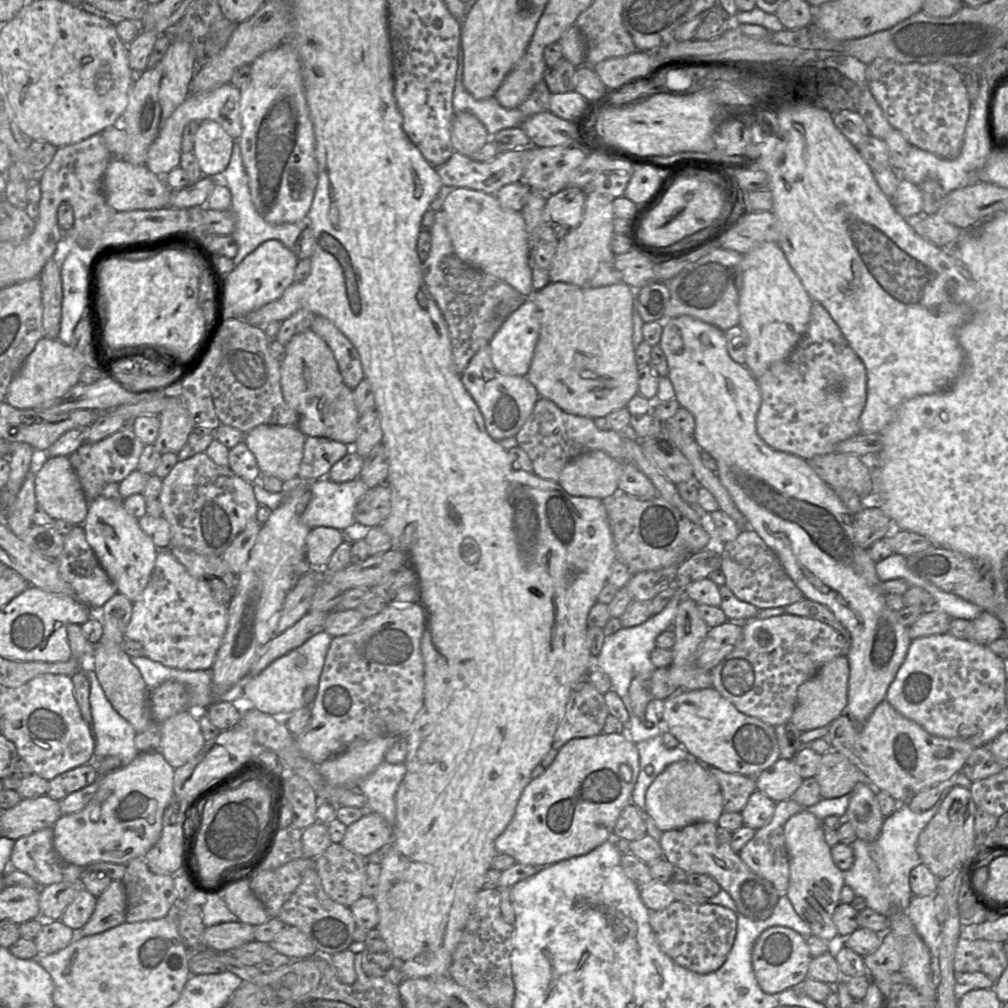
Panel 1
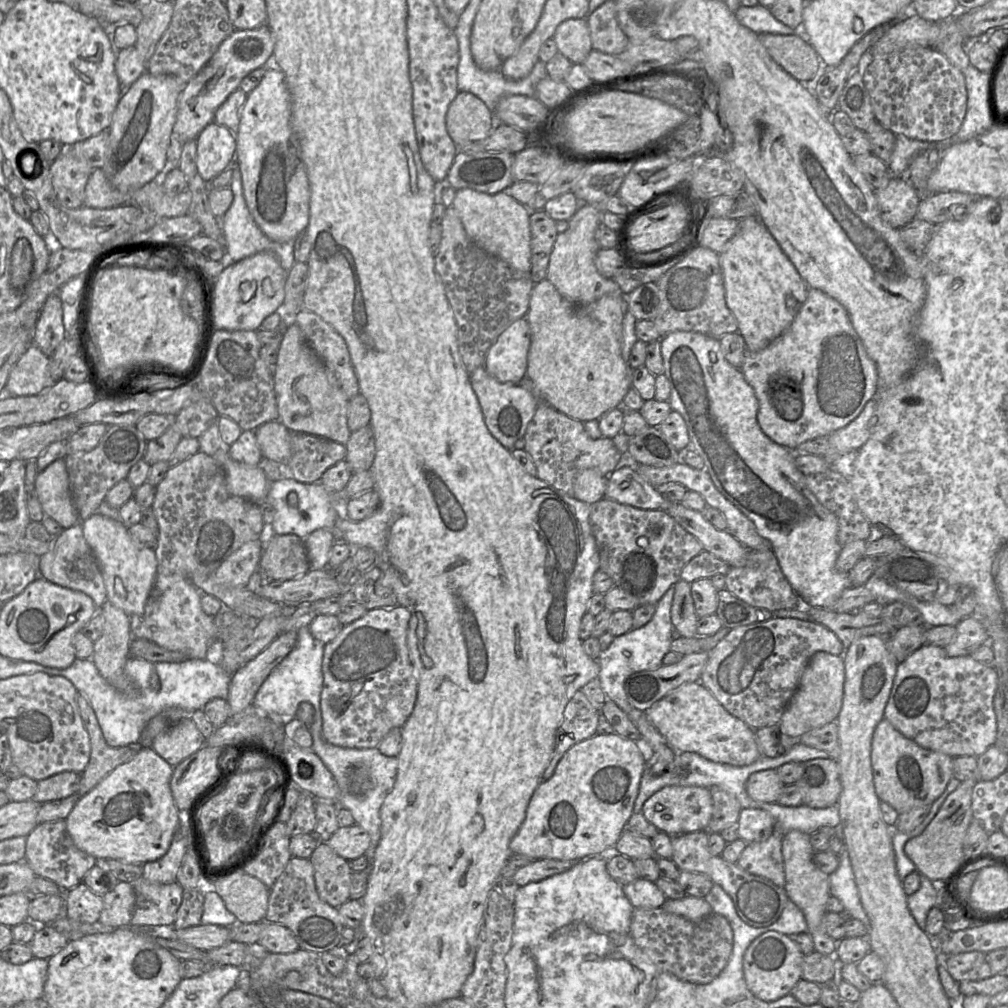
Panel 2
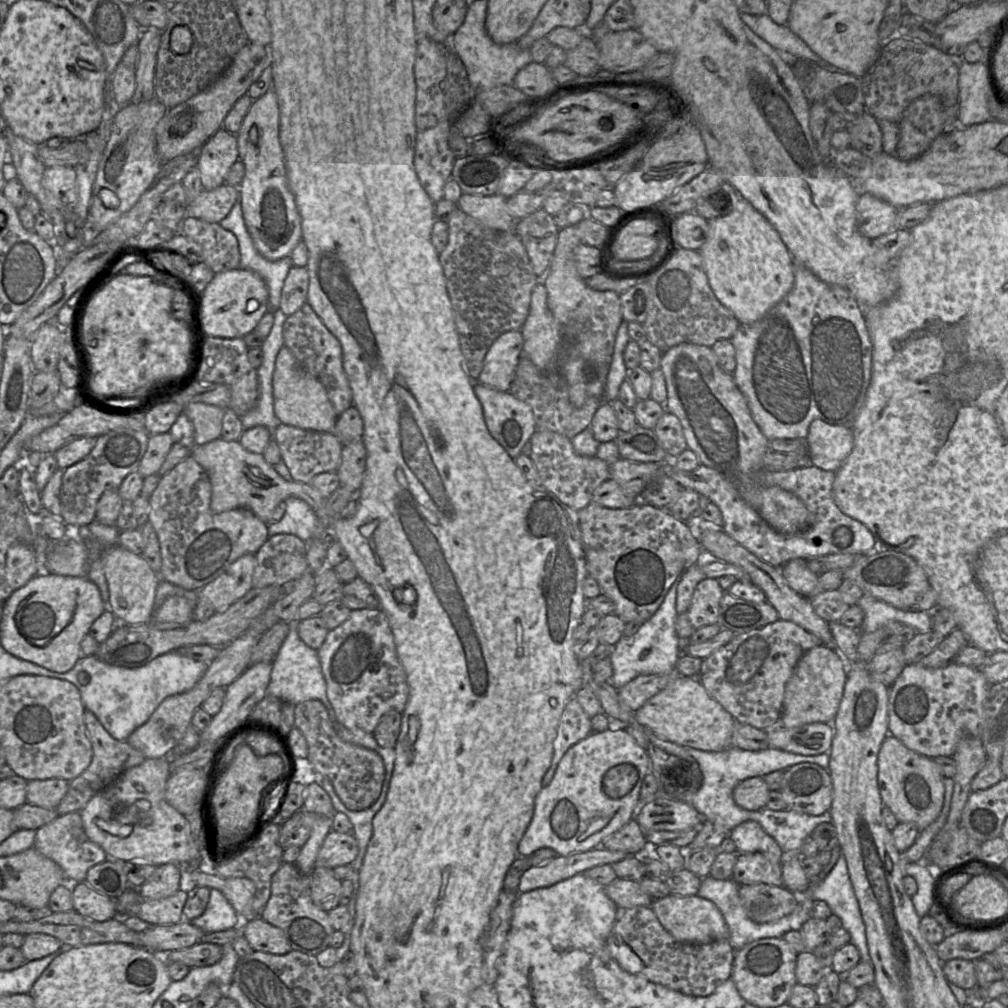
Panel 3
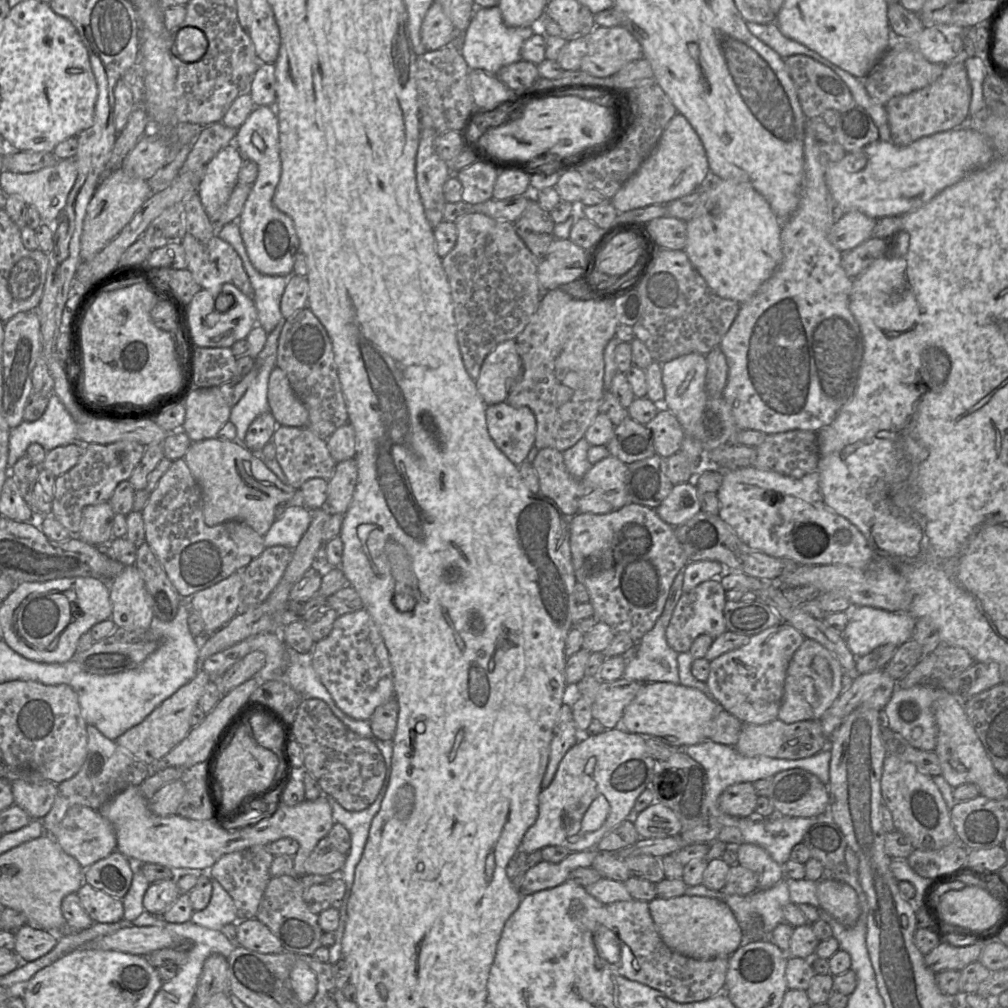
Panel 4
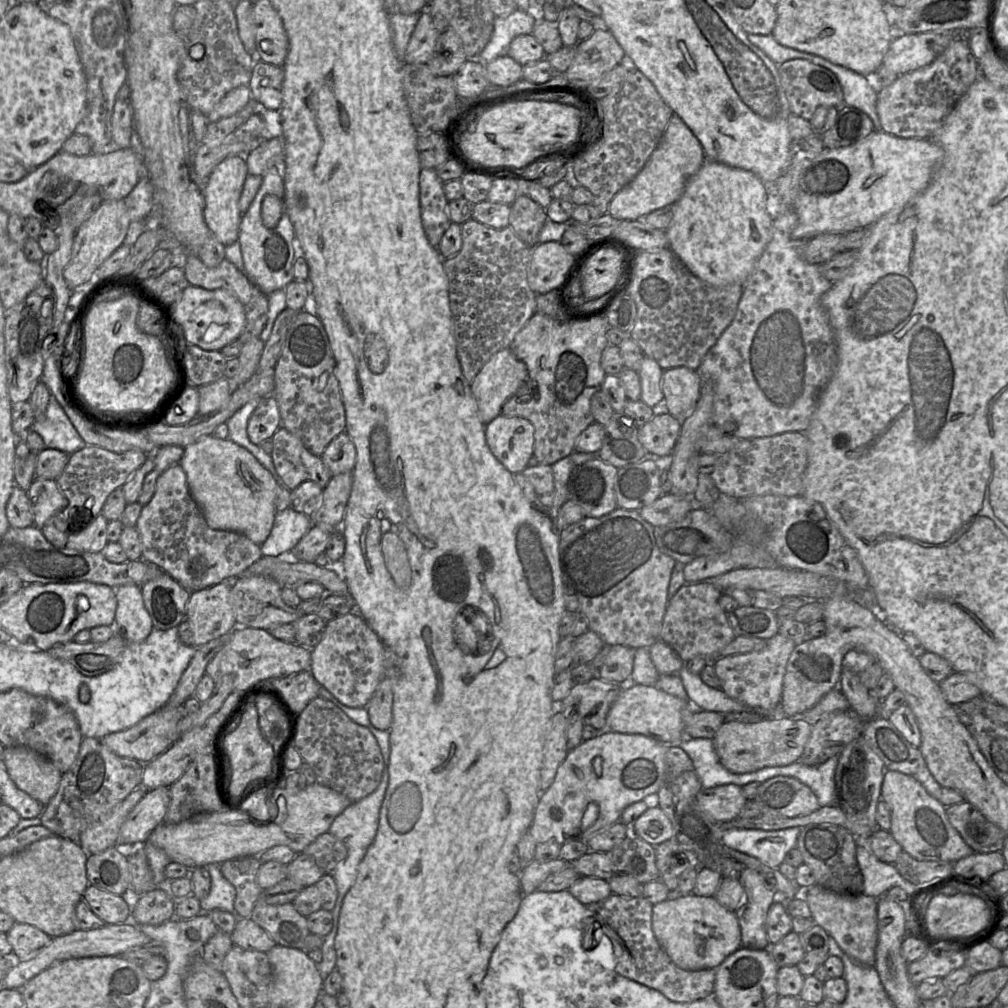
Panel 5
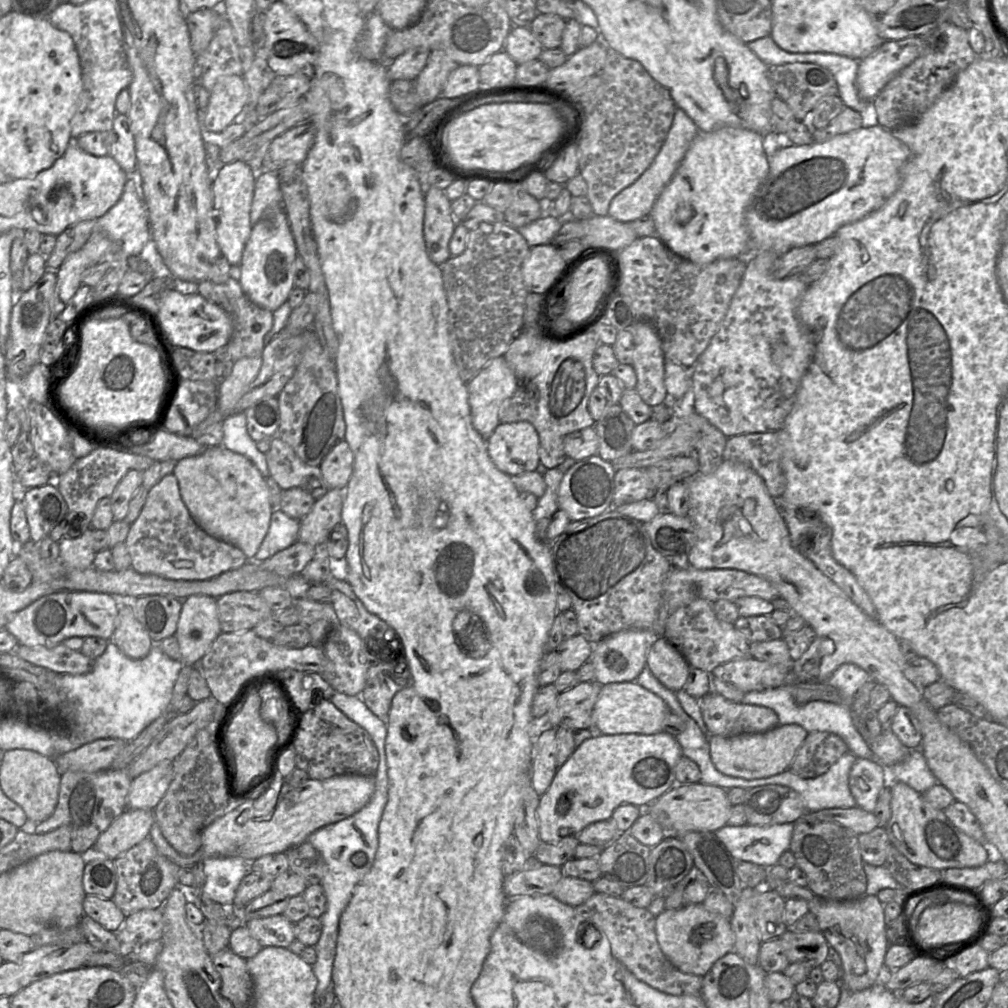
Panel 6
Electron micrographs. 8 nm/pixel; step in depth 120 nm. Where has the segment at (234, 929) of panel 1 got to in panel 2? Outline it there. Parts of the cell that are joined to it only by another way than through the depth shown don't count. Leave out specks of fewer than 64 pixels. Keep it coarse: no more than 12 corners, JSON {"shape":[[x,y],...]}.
{"shape":[[198,925],[174,937],[209,951],[230,941],[229,927]]}

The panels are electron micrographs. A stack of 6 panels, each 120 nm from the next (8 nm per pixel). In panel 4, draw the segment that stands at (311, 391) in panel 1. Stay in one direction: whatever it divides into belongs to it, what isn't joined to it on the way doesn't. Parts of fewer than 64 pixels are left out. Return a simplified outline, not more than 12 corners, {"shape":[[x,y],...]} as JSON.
{"shape":[[286,373],[268,383],[270,412],[280,426],[307,427],[309,413]]}

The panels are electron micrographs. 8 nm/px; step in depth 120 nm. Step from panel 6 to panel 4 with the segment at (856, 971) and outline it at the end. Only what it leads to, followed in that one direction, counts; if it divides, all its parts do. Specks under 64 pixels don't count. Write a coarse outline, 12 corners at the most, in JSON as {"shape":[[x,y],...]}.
{"shape":[[843,881],[817,884],[821,908],[852,927],[861,913],[856,891]]}

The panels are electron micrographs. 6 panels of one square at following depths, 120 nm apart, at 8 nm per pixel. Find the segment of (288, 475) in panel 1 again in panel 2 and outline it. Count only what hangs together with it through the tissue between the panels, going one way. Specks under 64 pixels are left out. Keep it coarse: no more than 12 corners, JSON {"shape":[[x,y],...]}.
{"shape":[[280,421],[254,430],[264,458],[290,460],[291,431]]}

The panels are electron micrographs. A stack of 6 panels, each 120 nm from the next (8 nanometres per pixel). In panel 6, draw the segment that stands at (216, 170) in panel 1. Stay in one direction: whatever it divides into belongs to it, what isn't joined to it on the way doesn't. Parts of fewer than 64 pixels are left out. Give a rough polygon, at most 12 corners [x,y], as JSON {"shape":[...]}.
{"shape":[[244,161],[217,170],[216,240],[240,265],[251,235],[257,171]]}

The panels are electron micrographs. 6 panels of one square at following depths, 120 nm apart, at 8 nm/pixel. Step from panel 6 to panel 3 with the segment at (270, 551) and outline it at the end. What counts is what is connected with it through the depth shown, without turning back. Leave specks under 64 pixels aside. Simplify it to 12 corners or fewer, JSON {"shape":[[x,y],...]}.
{"shape":[[289,497],[269,538],[292,534],[313,539],[319,518],[302,499]]}

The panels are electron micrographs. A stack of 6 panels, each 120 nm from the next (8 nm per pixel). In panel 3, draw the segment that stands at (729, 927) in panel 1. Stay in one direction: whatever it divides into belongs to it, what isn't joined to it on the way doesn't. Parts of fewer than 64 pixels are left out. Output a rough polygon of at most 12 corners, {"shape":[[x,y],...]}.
{"shape":[[651,906],[618,907],[625,971],[693,997],[731,978],[729,940],[675,940]]}

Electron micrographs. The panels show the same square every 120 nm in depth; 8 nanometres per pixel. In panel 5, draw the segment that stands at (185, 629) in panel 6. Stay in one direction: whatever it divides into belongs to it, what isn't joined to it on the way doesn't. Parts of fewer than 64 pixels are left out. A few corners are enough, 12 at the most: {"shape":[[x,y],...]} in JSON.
{"shape":[[232,581],[191,592],[194,647],[236,627]]}

